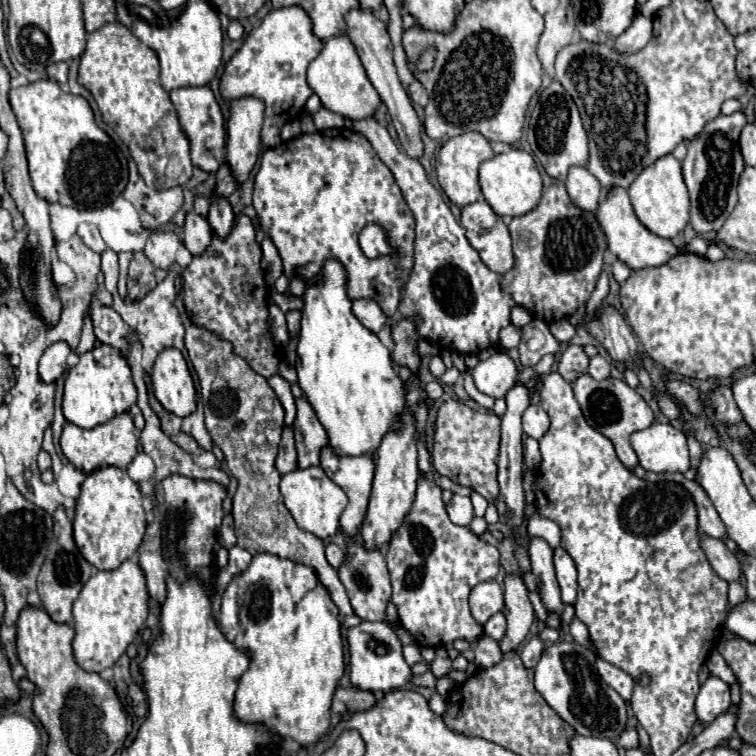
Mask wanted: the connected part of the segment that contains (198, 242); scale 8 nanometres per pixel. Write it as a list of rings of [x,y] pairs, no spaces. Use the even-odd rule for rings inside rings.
[[[186,213],[186,221],[184,221],[184,245],[188,247],[188,251],[192,255],[202,253],[210,241],[212,241],[212,227],[208,225],[206,217],[198,215],[198,213]]]

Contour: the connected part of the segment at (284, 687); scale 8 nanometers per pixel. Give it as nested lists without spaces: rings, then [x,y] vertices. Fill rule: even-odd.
[[[270,553],[254,555],[250,567],[232,579],[230,589],[240,593],[240,609],[224,593],[218,623],[240,649],[246,641],[252,655],[252,665],[238,683],[236,717],[264,723],[274,733],[312,747],[330,729],[332,695],[344,675],[340,616],[328,589],[318,581],[312,567]]]

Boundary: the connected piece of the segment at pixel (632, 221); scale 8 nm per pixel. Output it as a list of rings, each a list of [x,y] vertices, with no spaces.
[[[612,187],[606,193],[606,197],[600,201],[598,211],[596,211],[596,217],[598,217],[598,223],[600,223],[602,231],[606,233],[608,249],[620,261],[624,261],[632,269],[644,269],[644,267],[664,265],[664,263],[668,263],[678,253],[678,249],[674,247],[674,243],[670,239],[664,239],[664,237],[654,235],[652,231],[648,231],[640,223],[640,219],[636,217],[636,213],[632,209],[632,203],[630,203],[630,197],[628,197],[628,191],[626,189]]]

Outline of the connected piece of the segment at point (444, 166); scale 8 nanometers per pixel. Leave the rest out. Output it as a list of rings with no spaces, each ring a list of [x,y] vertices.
[[[476,131],[452,137],[442,145],[442,149],[436,157],[436,173],[438,173],[438,183],[440,183],[442,191],[454,205],[464,207],[482,197],[480,185],[478,185],[478,165],[490,157],[494,157],[490,141]]]

